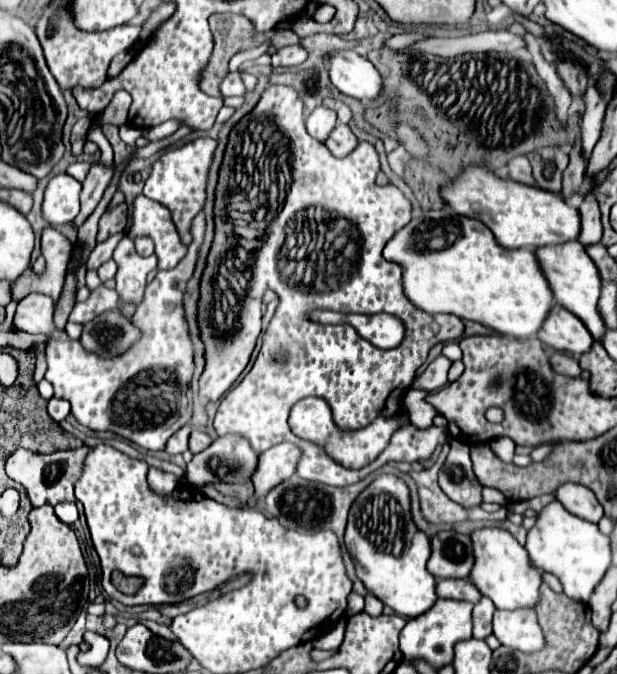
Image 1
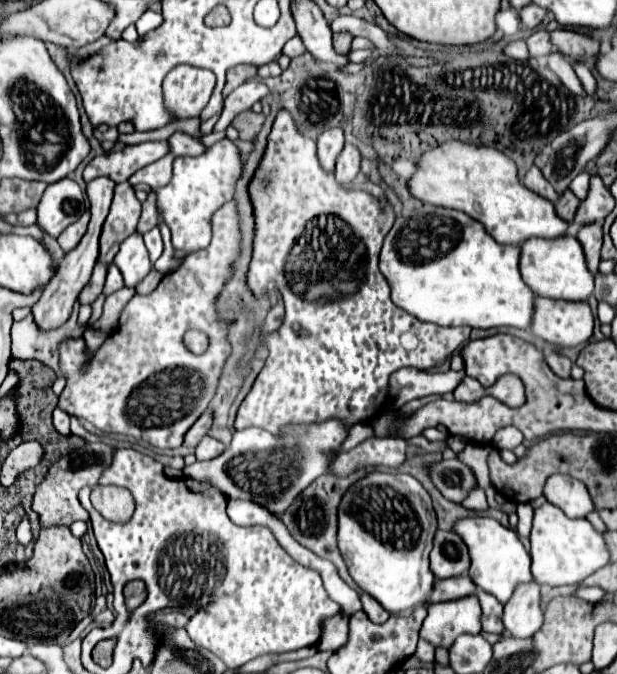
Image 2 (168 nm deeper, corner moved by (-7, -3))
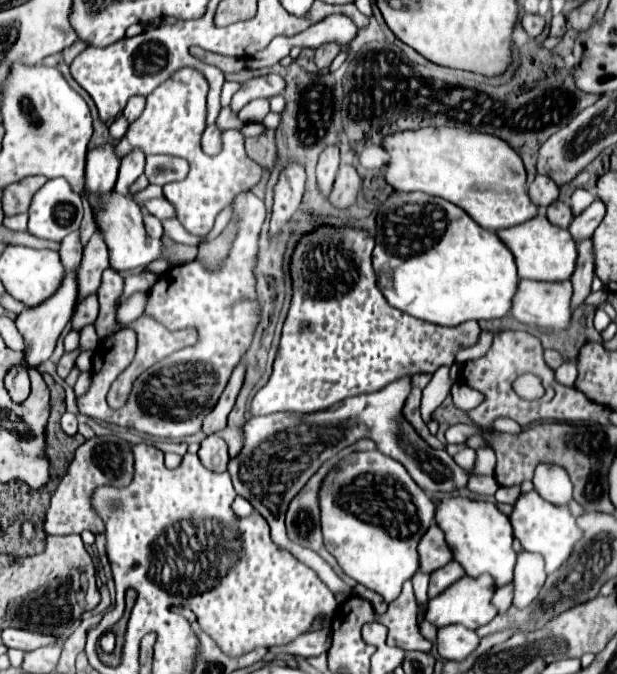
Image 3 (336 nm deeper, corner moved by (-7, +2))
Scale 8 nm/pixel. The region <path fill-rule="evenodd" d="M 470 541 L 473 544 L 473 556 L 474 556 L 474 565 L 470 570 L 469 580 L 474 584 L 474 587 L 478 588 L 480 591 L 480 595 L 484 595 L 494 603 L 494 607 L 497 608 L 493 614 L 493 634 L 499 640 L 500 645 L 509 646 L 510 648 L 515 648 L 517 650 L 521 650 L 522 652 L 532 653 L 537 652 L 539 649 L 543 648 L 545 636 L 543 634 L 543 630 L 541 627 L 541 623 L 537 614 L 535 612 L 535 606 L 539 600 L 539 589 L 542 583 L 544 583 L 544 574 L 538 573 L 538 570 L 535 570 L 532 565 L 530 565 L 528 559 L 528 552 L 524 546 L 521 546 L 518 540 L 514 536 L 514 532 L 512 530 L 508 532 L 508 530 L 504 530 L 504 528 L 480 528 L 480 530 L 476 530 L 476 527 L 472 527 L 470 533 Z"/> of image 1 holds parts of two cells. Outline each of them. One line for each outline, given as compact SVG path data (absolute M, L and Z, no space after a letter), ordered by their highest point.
M472 527L470 533L470 541L473 544L473 556L474 556L474 565L470 570L469 580L474 584L474 587L478 588L480 591L480 595L484 595L494 603L494 607L500 610L516 610L517 608L533 608L535 609L536 604L539 600L539 589L542 583L544 583L544 574L538 573L538 570L535 570L532 565L530 565L528 559L528 552L524 546L521 546L518 540L514 536L514 532L512 530L508 532L508 530L504 530L504 528L480 528L480 530L476 530L476 527Z
M497 609L493 614L493 634L500 645L532 653L543 648L545 636L535 609Z

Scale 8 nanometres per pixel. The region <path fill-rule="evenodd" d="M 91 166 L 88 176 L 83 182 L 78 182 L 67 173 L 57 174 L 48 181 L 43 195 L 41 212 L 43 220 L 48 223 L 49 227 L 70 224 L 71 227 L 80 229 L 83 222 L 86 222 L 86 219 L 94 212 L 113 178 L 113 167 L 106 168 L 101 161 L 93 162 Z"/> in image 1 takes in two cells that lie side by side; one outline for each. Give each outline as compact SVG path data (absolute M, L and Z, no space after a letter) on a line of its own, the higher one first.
M101 161L93 162L89 169L88 176L82 183L80 192L80 213L70 223L71 227L80 229L83 222L94 212L98 206L100 199L104 195L104 191L110 185L113 178L113 167L106 168Z
M67 173L57 174L45 188L41 212L49 227L72 223L80 213L82 183Z

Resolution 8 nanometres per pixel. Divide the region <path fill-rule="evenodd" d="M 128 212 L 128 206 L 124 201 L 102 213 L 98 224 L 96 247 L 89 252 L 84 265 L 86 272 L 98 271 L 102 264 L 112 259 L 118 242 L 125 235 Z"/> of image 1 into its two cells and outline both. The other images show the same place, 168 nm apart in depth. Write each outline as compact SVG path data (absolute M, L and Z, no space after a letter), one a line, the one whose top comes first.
M125 201L105 210L99 220L96 242L102 243L108 240L110 236L115 236L125 231L128 223L128 212L128 206Z
M122 231L122 233L118 233L115 236L110 236L108 240L102 243L96 243L96 247L89 252L84 265L85 271L98 271L98 268L100 268L102 264L105 264L107 260L111 260L118 242L120 242L120 239L122 239L124 235L125 231Z

